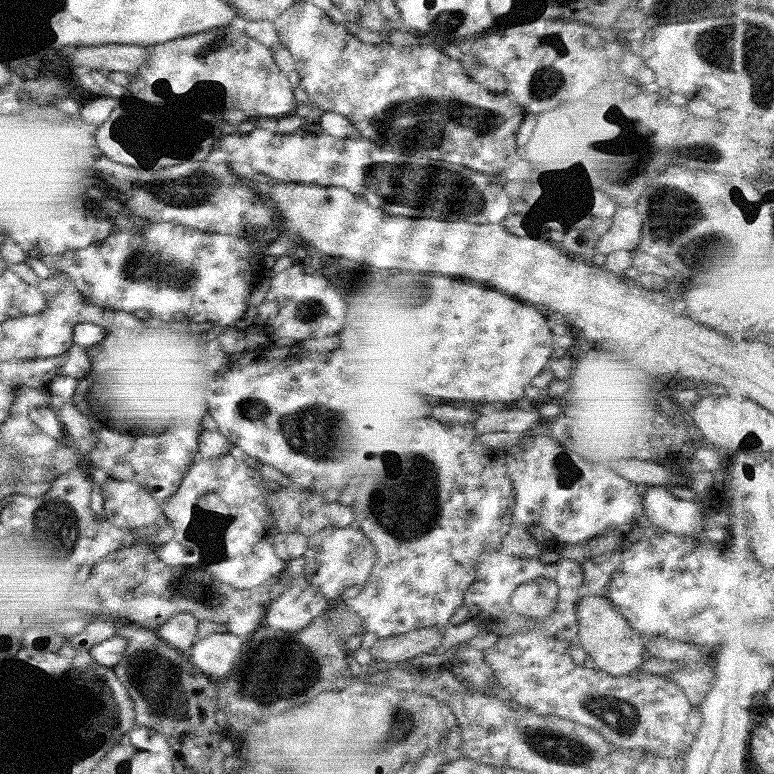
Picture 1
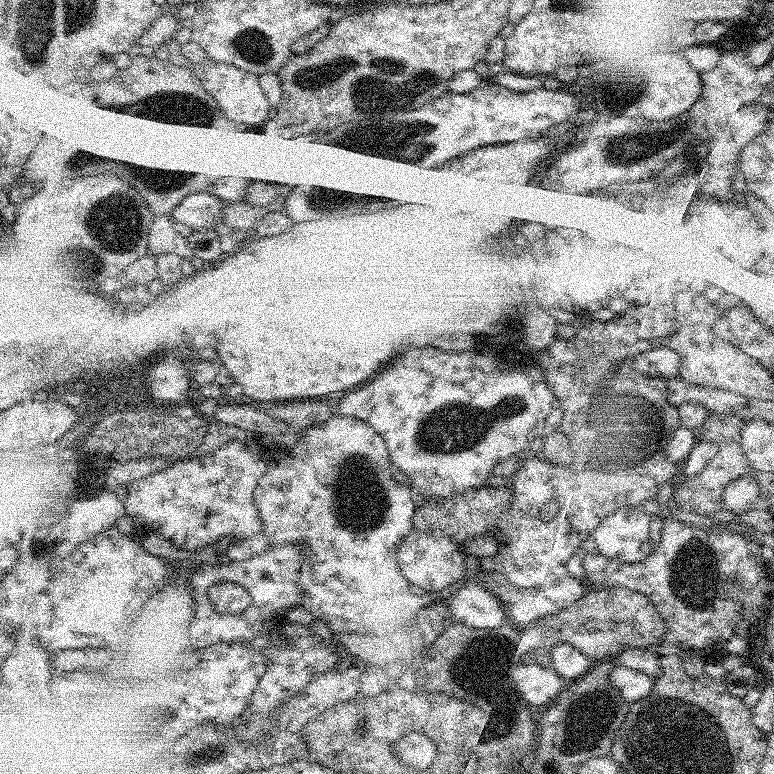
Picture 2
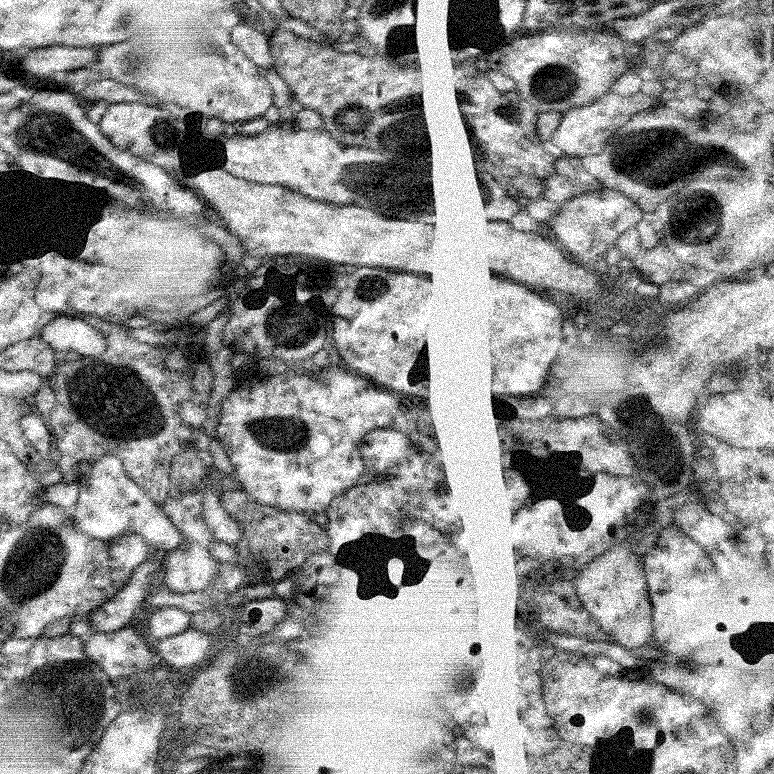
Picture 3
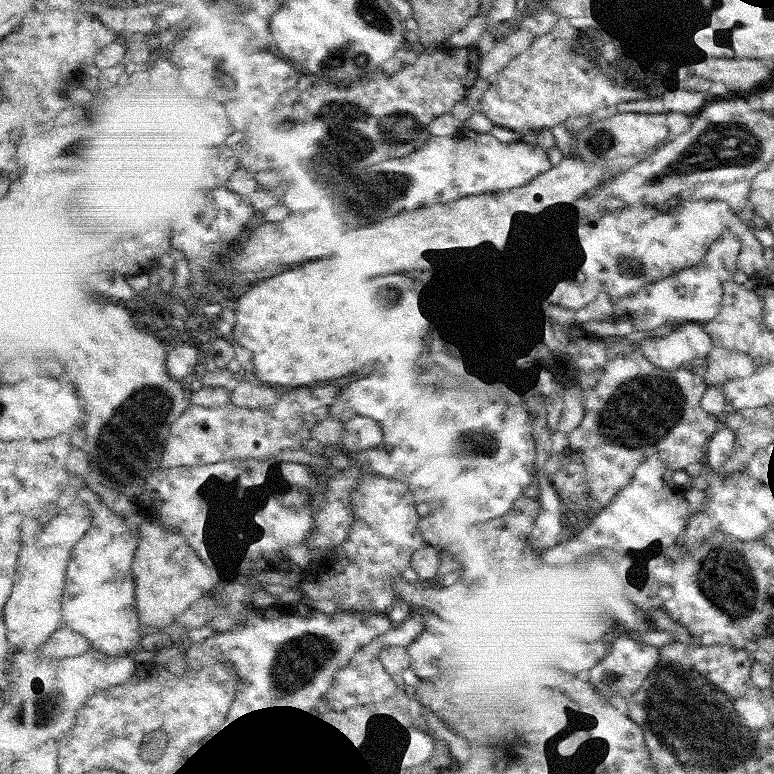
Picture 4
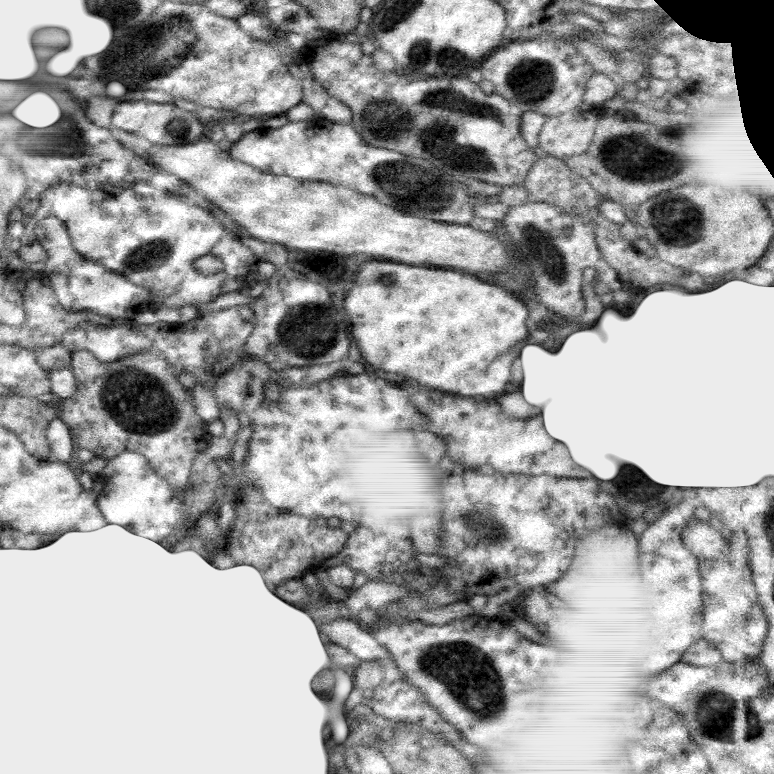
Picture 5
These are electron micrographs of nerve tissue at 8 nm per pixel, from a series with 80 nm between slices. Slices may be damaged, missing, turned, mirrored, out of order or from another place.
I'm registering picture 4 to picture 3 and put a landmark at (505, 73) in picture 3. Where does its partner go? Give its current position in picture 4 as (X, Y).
(285, 86)

